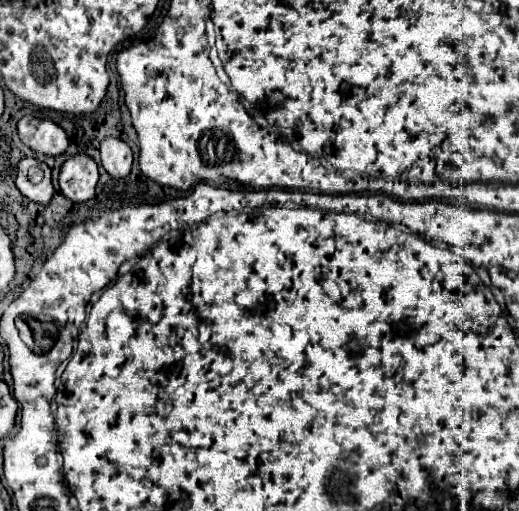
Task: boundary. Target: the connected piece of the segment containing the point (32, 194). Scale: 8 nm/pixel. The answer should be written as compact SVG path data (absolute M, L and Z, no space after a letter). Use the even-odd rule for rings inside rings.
M22 158L20 162L20 168L18 168L18 174L16 174L16 188L32 202L38 202L38 204L48 204L54 196L54 186L52 186L52 180L50 180L50 168L42 162L38 162L36 158ZM32 166L38 166L42 168L42 174L44 178L38 182L38 184L32 184L30 178L28 178L28 170Z

